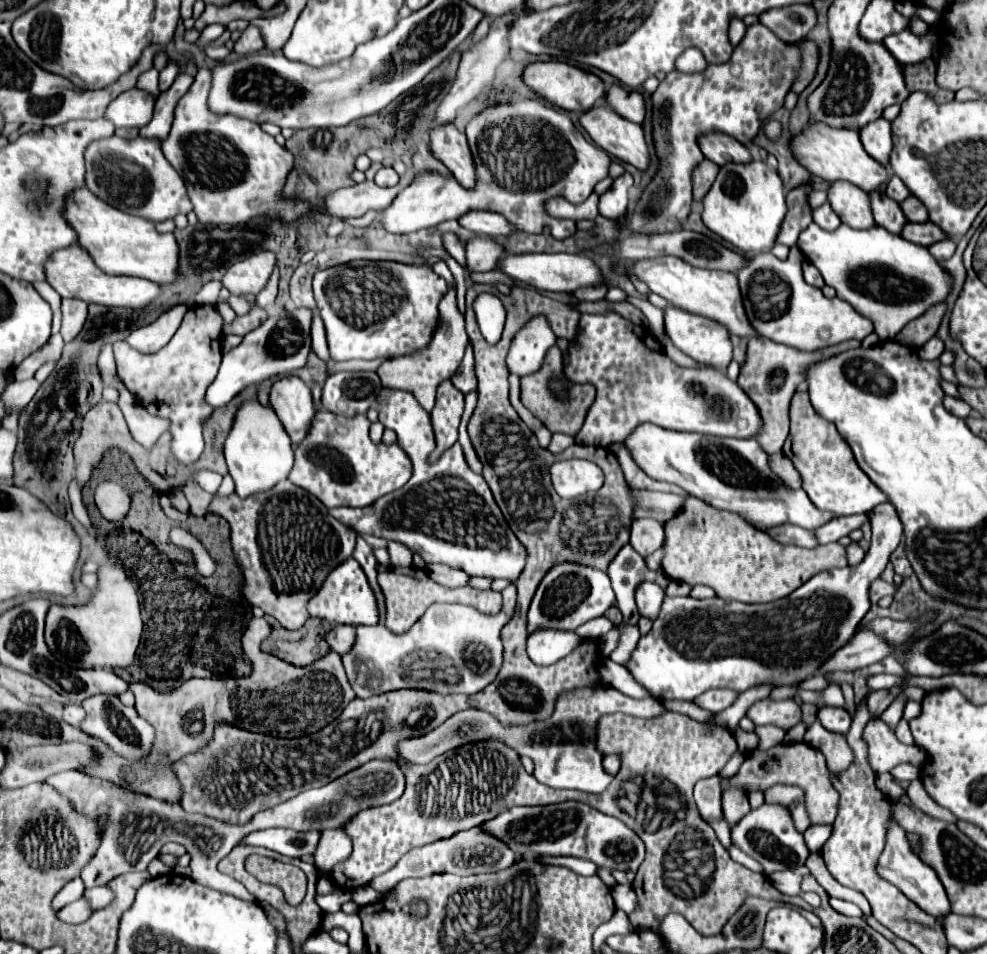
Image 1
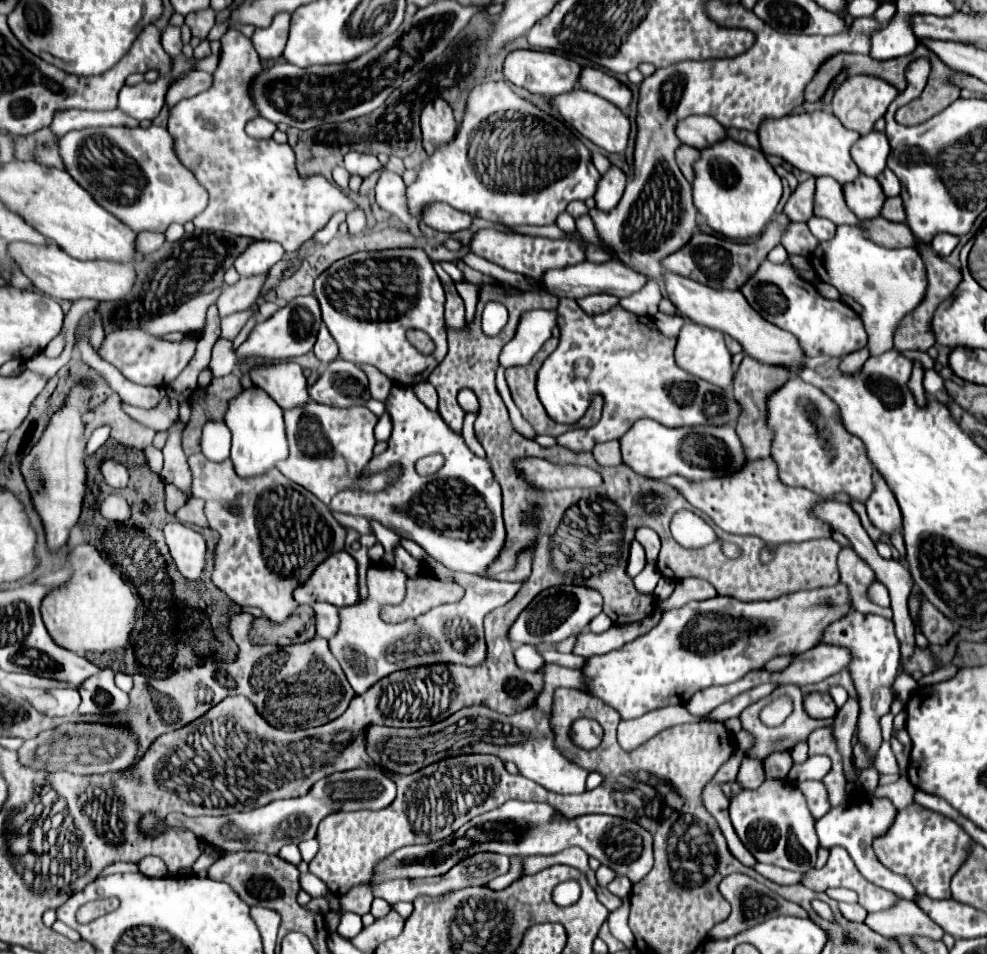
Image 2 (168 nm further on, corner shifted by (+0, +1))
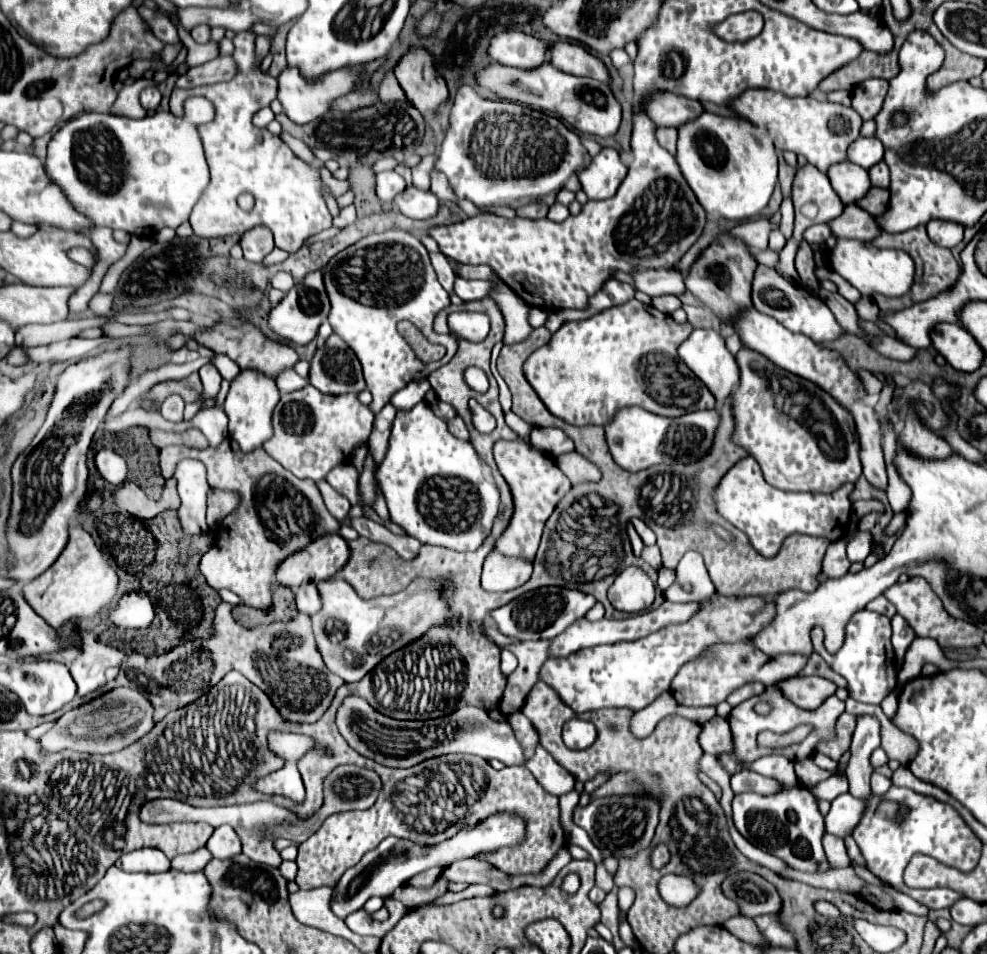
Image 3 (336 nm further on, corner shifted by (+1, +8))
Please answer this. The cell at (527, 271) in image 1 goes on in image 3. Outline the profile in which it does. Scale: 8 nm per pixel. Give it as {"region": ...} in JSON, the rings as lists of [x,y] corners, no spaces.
{"region":[[[631,270],[633,286],[639,292],[645,292],[649,296],[661,296],[661,294],[675,294],[679,296],[683,286],[683,276],[675,270]]]}

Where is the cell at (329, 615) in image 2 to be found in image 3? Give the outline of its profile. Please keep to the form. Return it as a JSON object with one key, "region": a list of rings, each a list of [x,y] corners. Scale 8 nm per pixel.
{"region":[[[303,584],[295,590],[295,598],[297,598],[297,608],[299,612],[307,614],[307,616],[313,616],[321,610],[321,596],[319,596],[319,590],[317,586],[311,586],[309,584]]]}

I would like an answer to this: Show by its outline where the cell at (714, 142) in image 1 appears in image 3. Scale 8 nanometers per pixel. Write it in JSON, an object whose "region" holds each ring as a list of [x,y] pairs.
{"region":[[[659,94],[659,98],[651,98],[647,102],[647,114],[657,126],[673,126],[679,128],[705,112],[701,102],[689,98],[675,98],[675,94]]]}

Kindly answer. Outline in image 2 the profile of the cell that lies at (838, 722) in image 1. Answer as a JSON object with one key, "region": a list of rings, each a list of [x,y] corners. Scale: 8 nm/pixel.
{"region":[[[810,693],[804,697],[804,711],[814,719],[834,717],[838,707],[828,693]]]}

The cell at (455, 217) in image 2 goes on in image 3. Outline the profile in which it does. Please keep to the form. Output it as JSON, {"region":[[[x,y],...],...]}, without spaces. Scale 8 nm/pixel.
{"region":[[[407,186],[403,194],[399,194],[395,198],[397,208],[409,216],[409,218],[417,218],[417,220],[427,220],[437,216],[439,210],[439,200],[431,190],[419,190],[415,186]]]}

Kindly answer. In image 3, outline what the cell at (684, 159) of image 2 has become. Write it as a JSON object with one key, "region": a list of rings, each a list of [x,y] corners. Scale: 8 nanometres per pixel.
{"region":[[[659,128],[659,130],[657,130],[657,140],[659,140],[659,144],[661,144],[663,148],[667,148],[667,150],[675,156],[675,152],[677,152],[677,148],[675,148],[675,144],[677,144],[677,130]]]}

